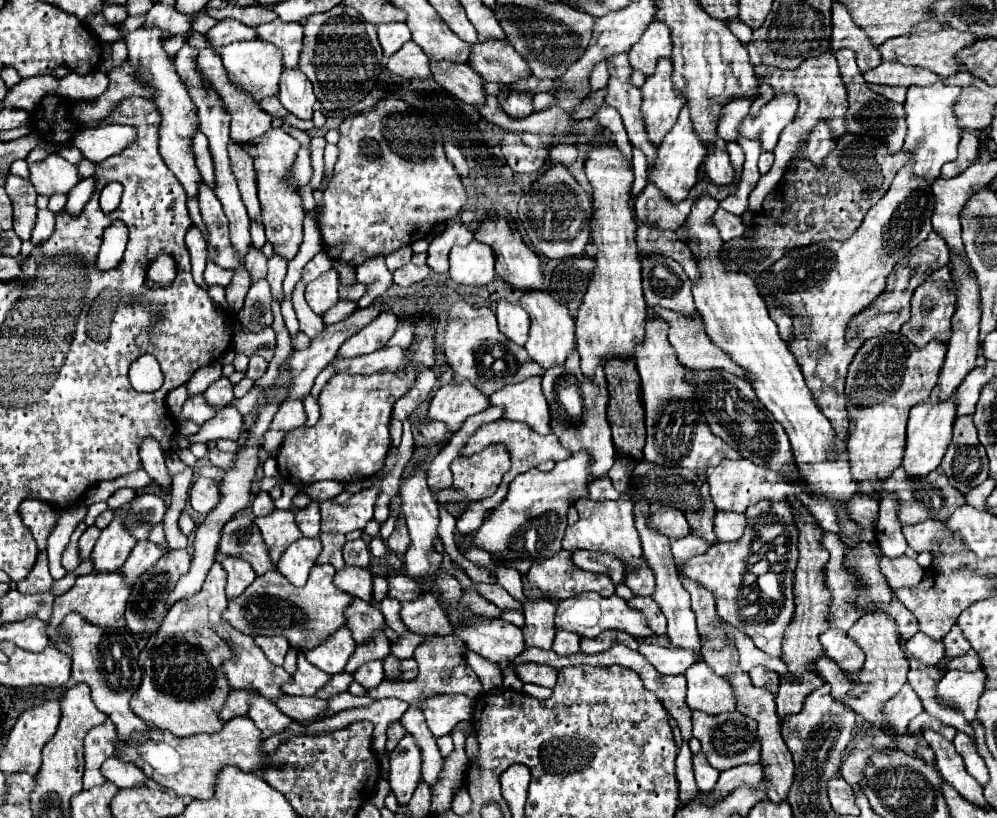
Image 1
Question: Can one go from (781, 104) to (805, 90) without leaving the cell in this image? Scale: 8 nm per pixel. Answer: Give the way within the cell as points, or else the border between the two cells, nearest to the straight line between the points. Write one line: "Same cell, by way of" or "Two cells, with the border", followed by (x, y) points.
Two cells, with the border (773, 151), (777, 146), (783, 129), (795, 121), (796, 112), (799, 108), (799, 100), (795, 94), (774, 94)

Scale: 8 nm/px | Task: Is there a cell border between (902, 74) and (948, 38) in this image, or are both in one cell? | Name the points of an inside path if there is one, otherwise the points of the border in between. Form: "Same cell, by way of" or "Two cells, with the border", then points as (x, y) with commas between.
Two cells, with the border (882, 60), (891, 60), (892, 62), (903, 63), (903, 65), (922, 67), (928, 69), (929, 71), (933, 71), (933, 73), (936, 73), (940, 78)

